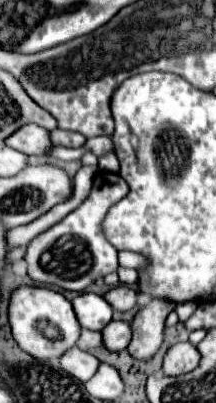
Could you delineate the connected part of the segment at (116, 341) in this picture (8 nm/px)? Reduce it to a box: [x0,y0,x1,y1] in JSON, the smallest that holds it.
[101,320,133,352]

